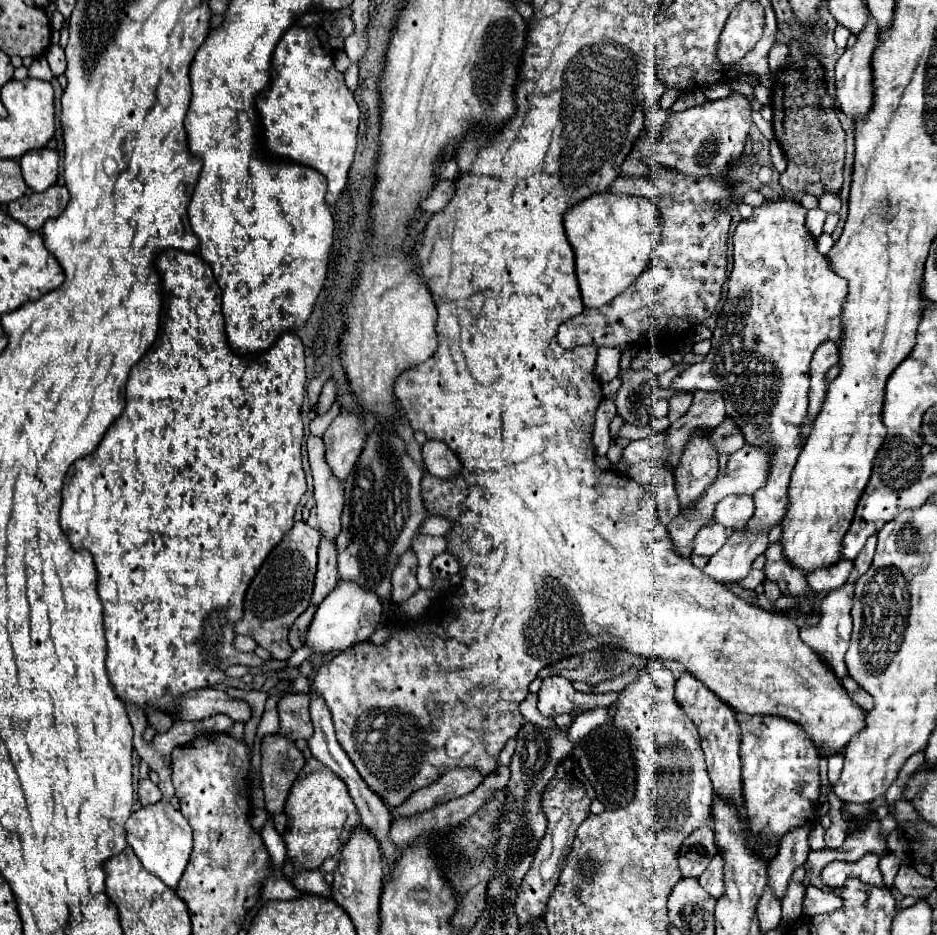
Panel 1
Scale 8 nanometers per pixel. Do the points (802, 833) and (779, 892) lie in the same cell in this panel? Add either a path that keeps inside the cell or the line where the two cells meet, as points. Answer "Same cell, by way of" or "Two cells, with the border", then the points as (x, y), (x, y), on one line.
Same cell, by way of (789, 841)

